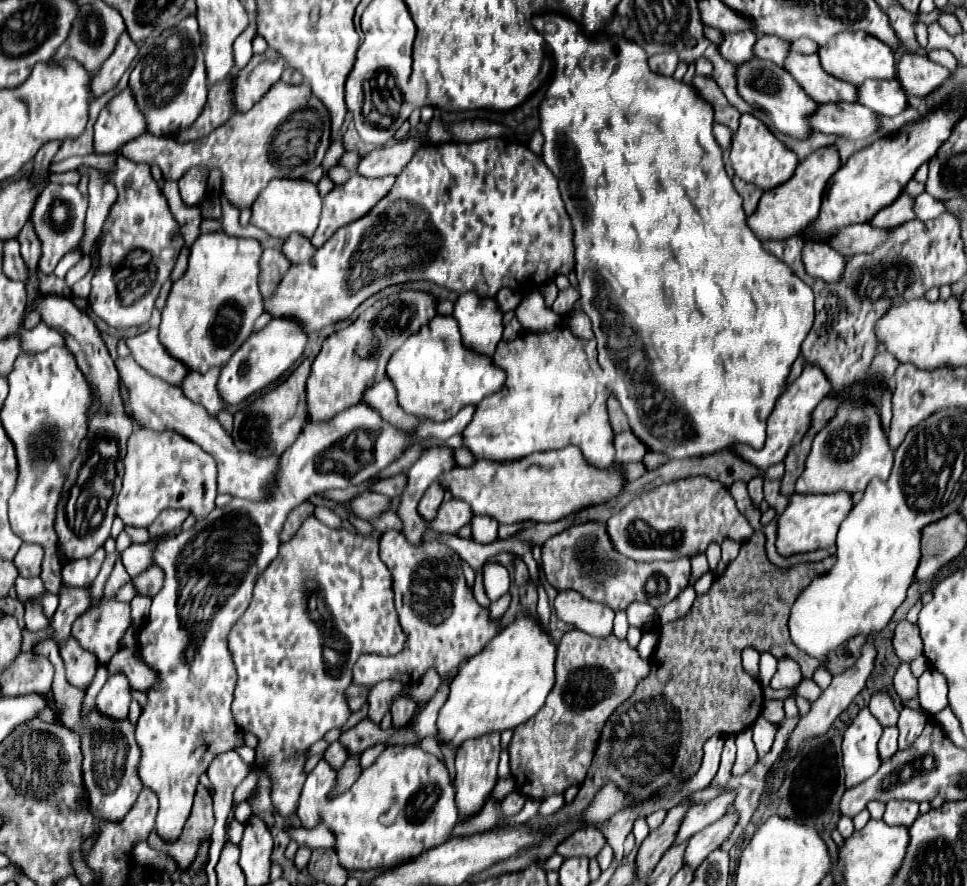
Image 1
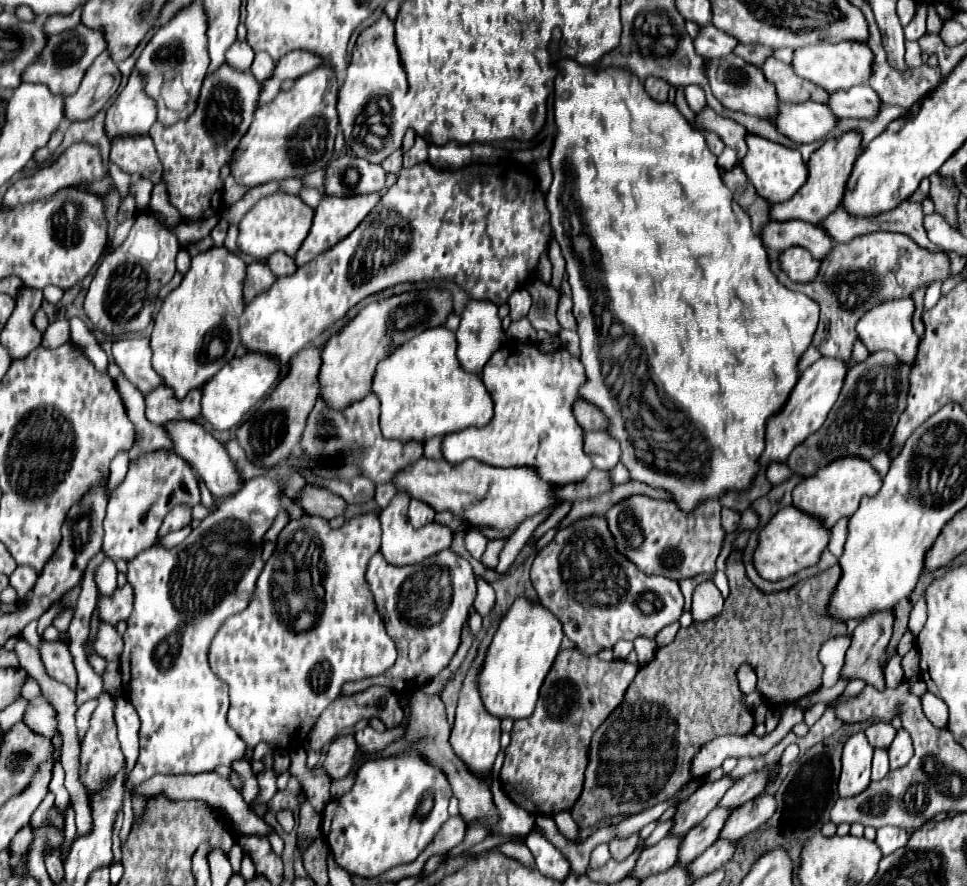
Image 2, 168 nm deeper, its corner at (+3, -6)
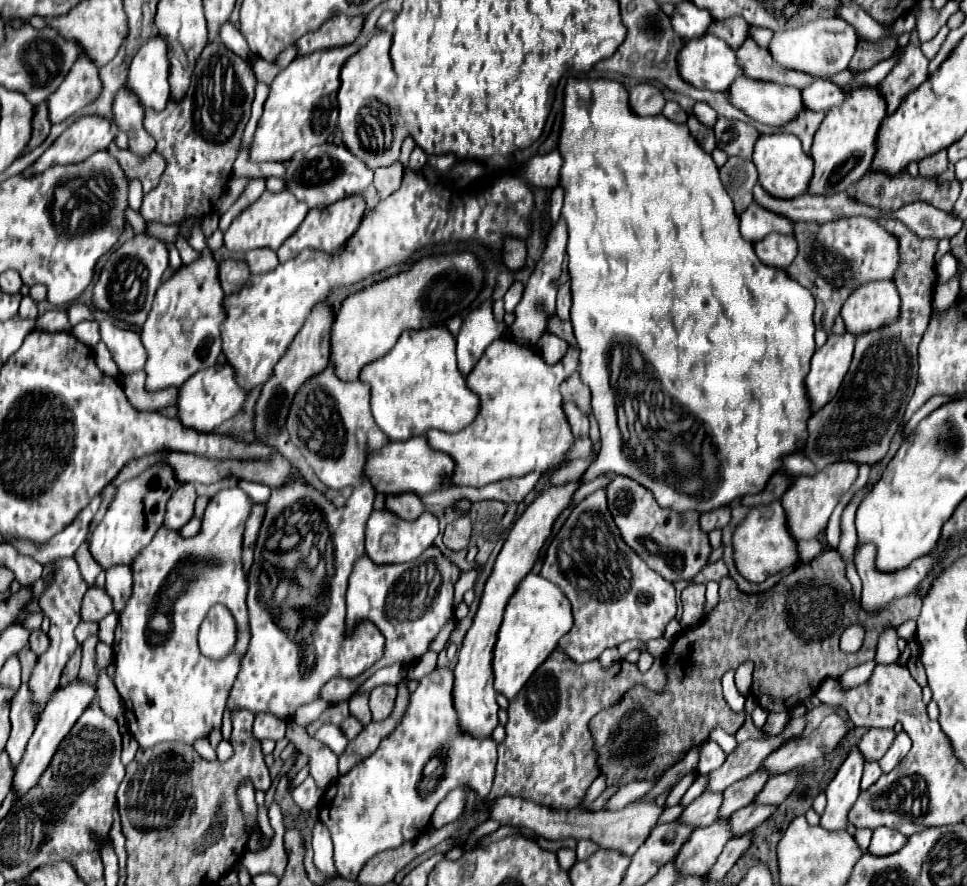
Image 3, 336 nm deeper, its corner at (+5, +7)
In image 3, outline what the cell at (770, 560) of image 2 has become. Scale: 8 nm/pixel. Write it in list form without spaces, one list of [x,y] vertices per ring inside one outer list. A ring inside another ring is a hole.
[[[773,501],[769,505],[753,507],[747,519],[735,529],[733,533],[733,545],[735,545],[735,563],[743,577],[749,581],[761,583],[769,575],[783,571],[787,567],[793,567],[799,563],[799,549],[797,541],[789,533],[785,509],[781,501]]]

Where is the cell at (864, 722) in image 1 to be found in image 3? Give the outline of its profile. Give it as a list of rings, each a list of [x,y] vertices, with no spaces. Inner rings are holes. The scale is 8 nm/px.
[[[851,747],[847,759],[843,761],[841,769],[837,771],[837,775],[827,789],[827,809],[821,815],[821,827],[829,829],[829,831],[837,831],[837,829],[845,829],[847,825],[847,811],[851,809],[851,805],[855,803],[855,799],[860,794],[860,783],[863,774],[863,761],[865,757],[861,757],[861,751],[855,747]]]

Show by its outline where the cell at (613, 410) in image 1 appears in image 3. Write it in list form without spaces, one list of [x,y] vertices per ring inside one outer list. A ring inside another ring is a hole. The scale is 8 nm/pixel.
[[[573,373],[567,381],[561,383],[563,401],[573,401],[585,415],[591,413],[591,395],[589,387],[579,379],[579,373]]]

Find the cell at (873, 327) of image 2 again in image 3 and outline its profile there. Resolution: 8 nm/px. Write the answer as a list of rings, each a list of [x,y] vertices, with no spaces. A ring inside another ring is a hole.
[[[877,281],[857,287],[841,309],[847,331],[855,337],[859,337],[859,333],[877,331],[891,325],[899,315],[901,297],[893,281]]]

